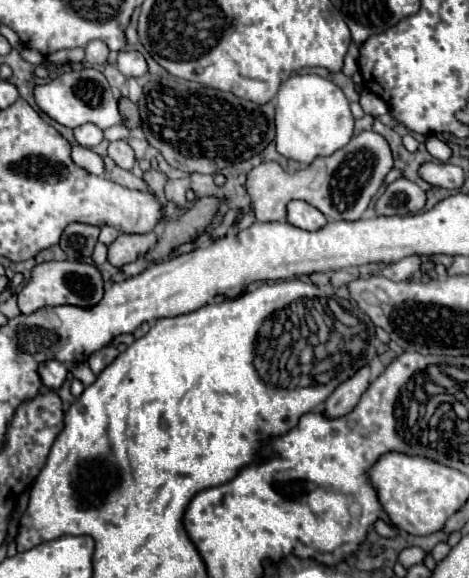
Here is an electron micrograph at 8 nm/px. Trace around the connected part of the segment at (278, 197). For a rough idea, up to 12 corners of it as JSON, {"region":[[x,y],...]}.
{"region":[[362,131],[296,173],[266,161],[246,175],[256,221],[286,221],[302,199],[358,221],[394,167]]}

